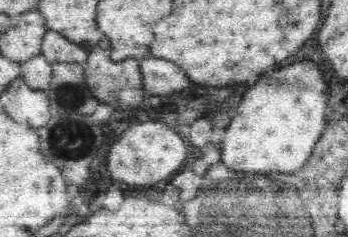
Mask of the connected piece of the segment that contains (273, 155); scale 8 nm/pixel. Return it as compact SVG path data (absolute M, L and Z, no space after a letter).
M295 62L267 74L243 96L239 108L231 110L233 118L222 141L220 162L229 170L244 174L299 170L327 126L327 107L327 86L315 63Z

